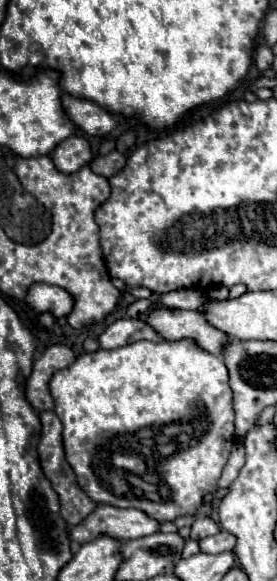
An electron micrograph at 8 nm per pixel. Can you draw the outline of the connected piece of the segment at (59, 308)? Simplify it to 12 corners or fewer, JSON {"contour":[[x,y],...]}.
{"contour":[[33,284],[27,304],[67,316],[73,296],[61,286]]}

